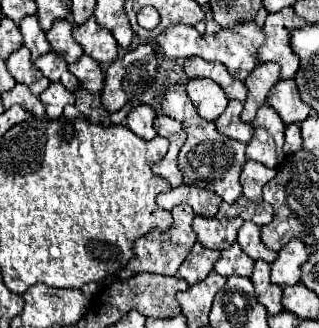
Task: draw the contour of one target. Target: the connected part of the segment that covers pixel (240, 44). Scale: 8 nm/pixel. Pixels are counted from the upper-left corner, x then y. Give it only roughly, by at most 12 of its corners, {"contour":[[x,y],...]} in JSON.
{"contour":[[254,21],[200,35],[190,25],[154,39],[162,59],[198,55],[244,81],[264,33]]}

